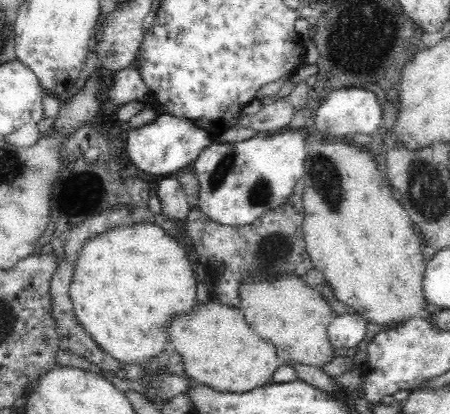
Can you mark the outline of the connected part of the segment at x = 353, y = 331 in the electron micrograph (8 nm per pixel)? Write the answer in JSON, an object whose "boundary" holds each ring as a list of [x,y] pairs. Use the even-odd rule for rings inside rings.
{"boundary":[[[361,315],[334,316],[328,326],[328,337],[334,348],[356,348],[367,334],[367,321]]]}

